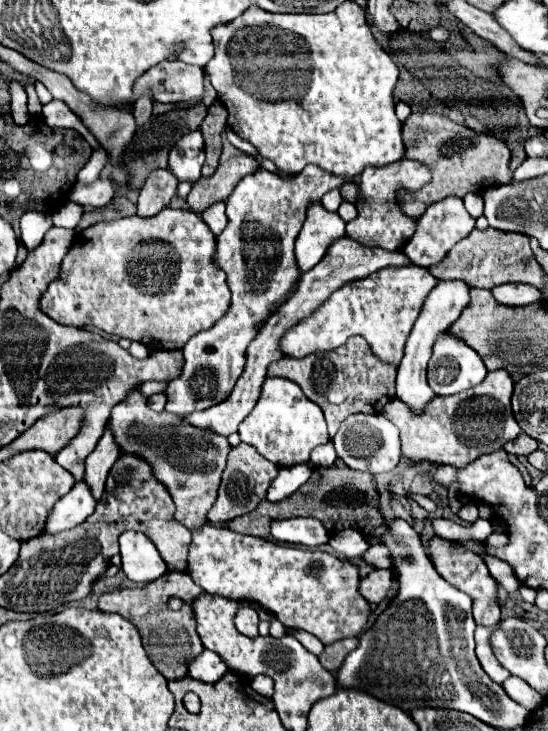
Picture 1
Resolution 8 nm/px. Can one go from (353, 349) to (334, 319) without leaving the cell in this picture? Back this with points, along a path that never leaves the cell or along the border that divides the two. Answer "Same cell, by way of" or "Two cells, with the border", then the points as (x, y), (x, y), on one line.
Two cells, with the border (285, 355), (300, 359), (316, 352), (332, 351), (345, 344), (352, 336), (358, 335), (366, 340), (378, 360), (397, 367)

